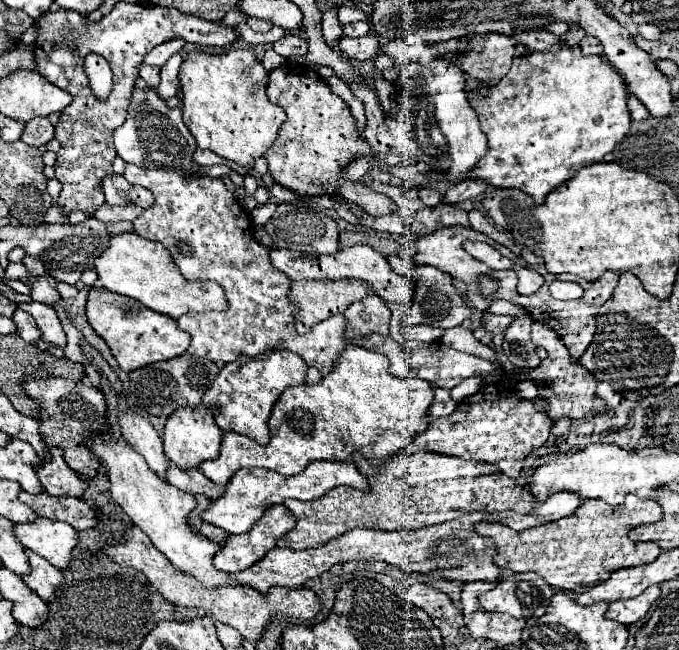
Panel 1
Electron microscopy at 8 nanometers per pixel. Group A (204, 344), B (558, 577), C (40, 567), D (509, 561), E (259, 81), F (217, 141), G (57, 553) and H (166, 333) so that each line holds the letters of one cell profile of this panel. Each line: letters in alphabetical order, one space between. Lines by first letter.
A
B D
C
E F
G
H

